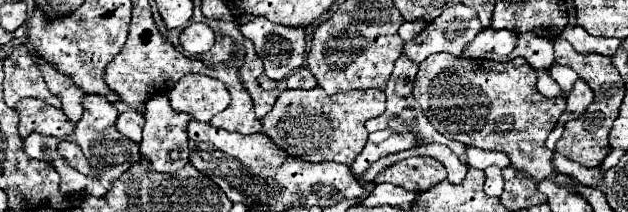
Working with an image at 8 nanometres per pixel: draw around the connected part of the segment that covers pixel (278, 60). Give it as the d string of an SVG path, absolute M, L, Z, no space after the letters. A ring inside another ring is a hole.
M264 16L240 26L240 30L254 42L254 48L264 62L264 70L272 80L284 80L302 66L306 46L304 30L274 24Z

